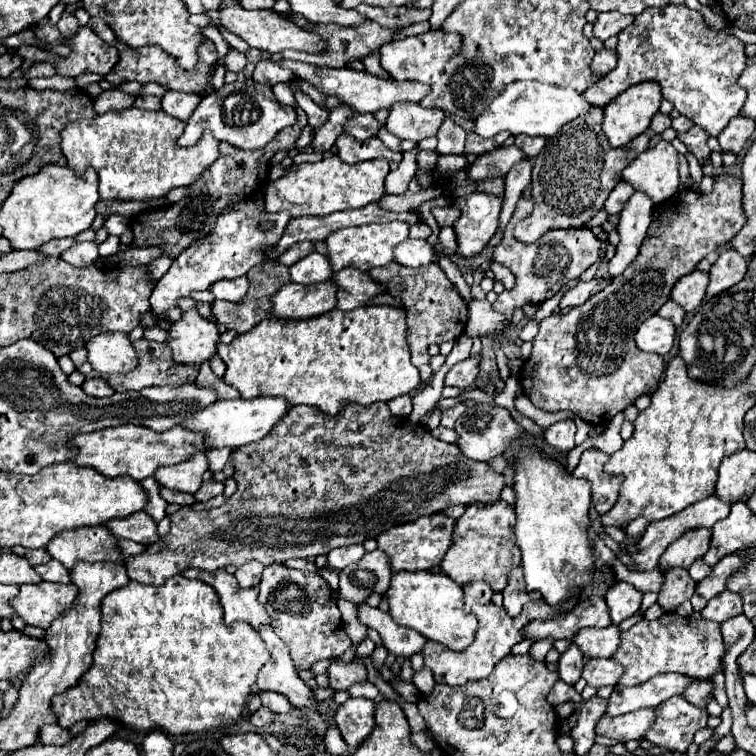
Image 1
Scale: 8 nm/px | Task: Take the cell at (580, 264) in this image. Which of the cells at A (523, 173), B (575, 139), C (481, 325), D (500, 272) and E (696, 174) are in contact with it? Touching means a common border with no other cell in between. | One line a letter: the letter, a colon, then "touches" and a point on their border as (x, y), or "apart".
A: touches (511, 214)
B: touches (544, 233)
C: touches (499, 313)
D: touches (509, 269)
E: apart

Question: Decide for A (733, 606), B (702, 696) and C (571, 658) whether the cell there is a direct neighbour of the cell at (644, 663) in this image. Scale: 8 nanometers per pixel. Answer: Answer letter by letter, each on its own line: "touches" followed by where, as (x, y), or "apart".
A: touches (711, 620)
B: touches (700, 678)
C: apart

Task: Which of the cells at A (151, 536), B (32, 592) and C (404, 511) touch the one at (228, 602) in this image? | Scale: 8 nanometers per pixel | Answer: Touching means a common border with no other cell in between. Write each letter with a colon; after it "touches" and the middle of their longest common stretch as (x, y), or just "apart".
A: apart
B: apart
C: touches (202, 569)

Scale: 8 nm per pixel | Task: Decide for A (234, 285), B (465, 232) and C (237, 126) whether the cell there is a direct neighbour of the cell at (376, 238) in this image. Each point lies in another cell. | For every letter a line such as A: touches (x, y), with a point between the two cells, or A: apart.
A: apart
B: apart
C: apart

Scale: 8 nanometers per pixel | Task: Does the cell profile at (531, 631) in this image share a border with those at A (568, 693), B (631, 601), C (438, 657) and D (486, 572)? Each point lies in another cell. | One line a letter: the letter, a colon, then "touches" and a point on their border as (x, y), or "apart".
A: apart
B: touches (607, 609)
C: touches (546, 618)
D: apart

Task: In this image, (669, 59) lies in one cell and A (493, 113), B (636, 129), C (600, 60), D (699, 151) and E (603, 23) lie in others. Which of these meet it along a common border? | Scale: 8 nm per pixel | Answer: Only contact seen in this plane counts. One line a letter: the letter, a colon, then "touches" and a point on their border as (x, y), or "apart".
A: touches (587, 100)
B: touches (637, 84)
C: touches (614, 67)
D: touches (702, 129)
E: touches (627, 26)

